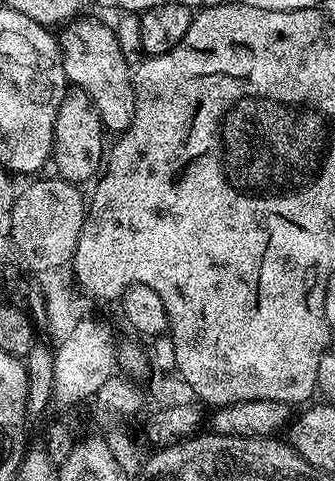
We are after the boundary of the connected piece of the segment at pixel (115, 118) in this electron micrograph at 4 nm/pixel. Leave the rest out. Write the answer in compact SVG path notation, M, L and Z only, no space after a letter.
M85 17L68 23L60 31L59 45L65 76L76 89L87 92L106 131L123 132L135 116L135 88L131 67L119 48L116 29L112 25L104 26L101 22L92 22Z

